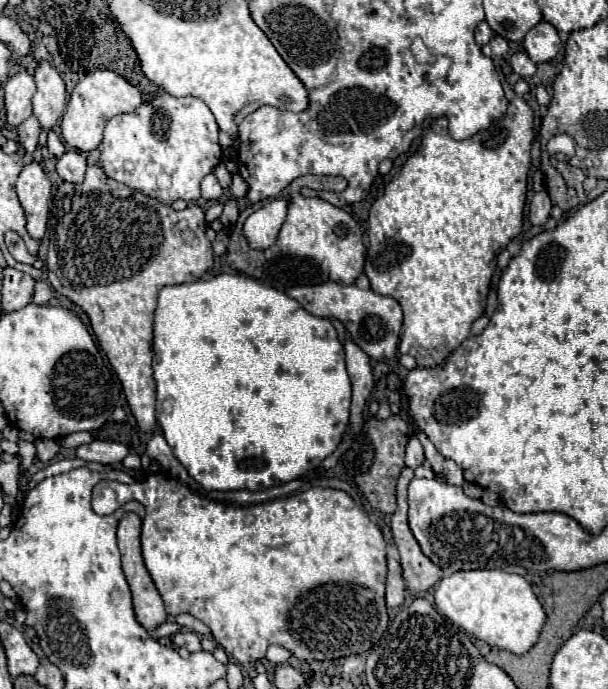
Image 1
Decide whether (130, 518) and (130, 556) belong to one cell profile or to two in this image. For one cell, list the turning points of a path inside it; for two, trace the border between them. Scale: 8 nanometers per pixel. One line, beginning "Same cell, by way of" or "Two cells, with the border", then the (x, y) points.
Same cell, by way of (127, 537)

